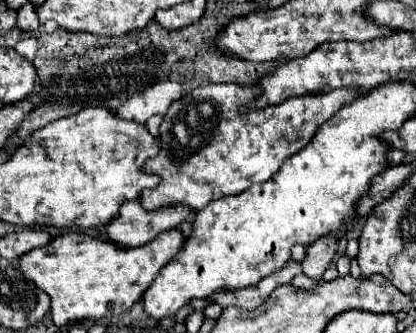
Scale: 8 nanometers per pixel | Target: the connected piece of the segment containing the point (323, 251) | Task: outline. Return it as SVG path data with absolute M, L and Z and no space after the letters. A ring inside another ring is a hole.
M323 236L321 240L313 242L307 248L305 260L301 262L303 264L303 274L313 278L313 280L321 280L325 268L331 264L331 260L337 252L337 246L339 246L339 242L331 236Z

